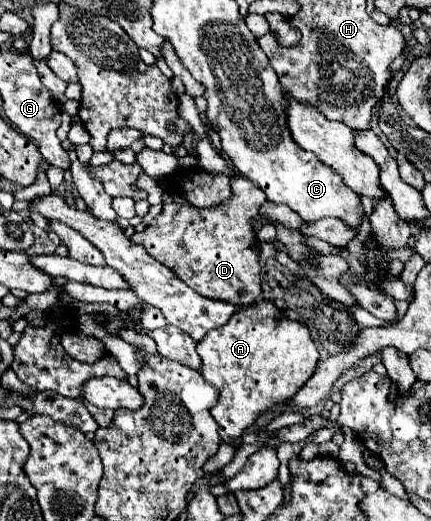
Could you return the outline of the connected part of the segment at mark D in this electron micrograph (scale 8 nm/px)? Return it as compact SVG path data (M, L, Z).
M241 175L231 179L231 185L233 199L225 207L197 209L169 203L145 231L135 233L131 239L173 269L199 295L249 307L261 295L259 241L249 221L259 213L259 205L265 203L265 193L251 181L241 179Z

